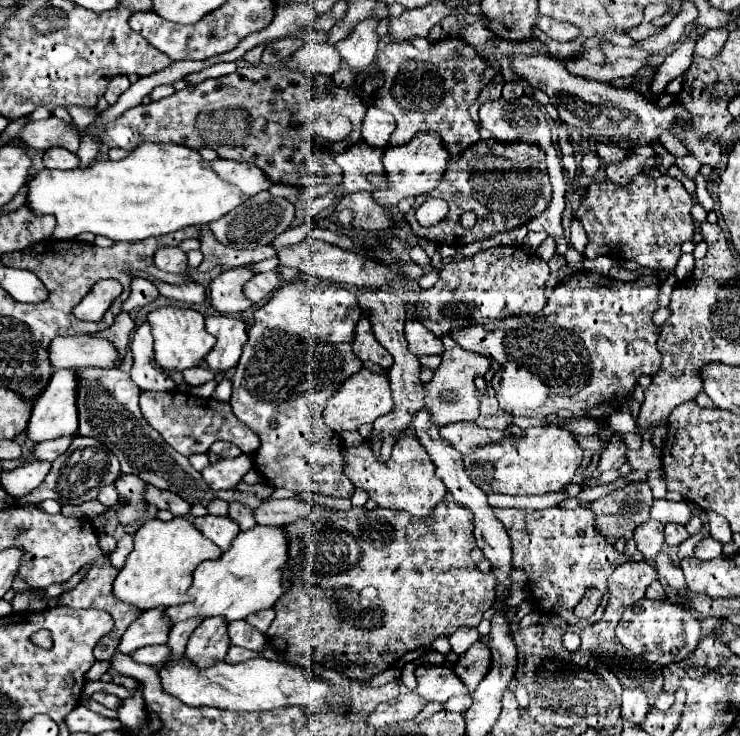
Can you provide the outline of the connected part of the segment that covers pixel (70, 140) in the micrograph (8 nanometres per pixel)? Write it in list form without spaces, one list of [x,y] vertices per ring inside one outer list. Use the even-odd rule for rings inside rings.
[[[50,116],[48,120],[40,120],[40,122],[32,122],[28,124],[16,138],[22,146],[28,148],[40,148],[40,150],[48,150],[54,144],[70,150],[70,152],[78,152],[80,146],[80,136],[78,130],[74,128],[74,124],[66,124],[64,120]]]

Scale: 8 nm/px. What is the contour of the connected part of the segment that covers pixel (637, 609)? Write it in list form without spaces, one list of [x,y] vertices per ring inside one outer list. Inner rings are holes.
[[[638,600],[624,610],[622,620],[616,626],[616,638],[632,652],[648,662],[666,666],[670,662],[680,662],[688,656],[700,642],[700,620],[702,614],[696,610],[686,610],[662,600]]]

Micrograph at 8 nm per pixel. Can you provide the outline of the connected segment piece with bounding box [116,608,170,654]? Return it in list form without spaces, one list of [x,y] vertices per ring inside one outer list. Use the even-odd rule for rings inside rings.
[[[152,610],[152,612],[142,612],[124,632],[116,652],[122,654],[132,654],[136,648],[150,646],[150,644],[164,644],[170,628],[164,624],[162,610]]]

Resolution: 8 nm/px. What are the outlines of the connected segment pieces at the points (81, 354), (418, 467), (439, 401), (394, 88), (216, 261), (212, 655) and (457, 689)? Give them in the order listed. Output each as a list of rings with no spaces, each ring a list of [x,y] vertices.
[[[68,336],[56,338],[48,346],[48,358],[52,370],[60,368],[84,368],[84,366],[102,366],[108,368],[120,362],[116,348],[104,340],[94,336]]]
[[[404,434],[396,440],[390,460],[380,460],[372,456],[372,452],[364,450],[364,446],[368,444],[352,446],[352,448],[346,448],[344,452],[344,460],[346,460],[344,474],[350,478],[350,482],[356,488],[366,490],[370,498],[382,508],[406,510],[412,516],[430,516],[434,506],[446,496],[448,490],[444,482],[436,478],[434,464],[428,452],[424,452],[424,446],[414,436]]]
[[[442,336],[444,352],[442,364],[436,368],[434,378],[424,384],[424,406],[430,412],[430,420],[436,426],[444,426],[456,420],[476,420],[478,418],[478,400],[474,378],[486,374],[490,368],[490,360],[476,352],[462,350],[450,336]]]
[[[446,38],[424,52],[412,44],[386,44],[376,64],[384,74],[384,84],[372,96],[372,104],[394,114],[396,130],[390,136],[390,146],[408,142],[416,132],[438,132],[446,150],[458,154],[480,140],[478,126],[472,122],[468,108],[498,70],[472,52],[468,44]]]
[[[200,224],[200,250],[204,254],[204,260],[200,264],[200,270],[208,270],[214,266],[226,266],[226,268],[238,268],[238,266],[250,266],[254,262],[274,258],[276,250],[272,246],[260,246],[252,250],[236,250],[220,244],[216,236],[210,232],[208,224]]]
[[[220,616],[212,620],[204,620],[192,634],[186,646],[186,658],[192,660],[198,668],[208,668],[218,660],[224,660],[230,648],[230,640],[226,636],[226,624]]]
[[[418,666],[414,692],[426,702],[444,704],[448,698],[464,694],[464,686],[456,680],[452,668],[448,666],[430,666],[430,670],[422,670],[422,666]]]

